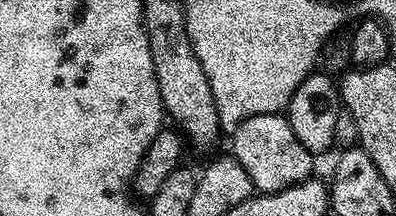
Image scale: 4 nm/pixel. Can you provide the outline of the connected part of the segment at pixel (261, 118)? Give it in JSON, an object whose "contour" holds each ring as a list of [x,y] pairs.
{"contour":[[[267,113],[266,115],[250,115],[236,128],[231,130],[231,156],[250,175],[250,183],[257,194],[277,193],[286,187],[294,187],[298,183],[309,180],[313,176],[312,161],[314,155],[298,143],[284,113]]]}

